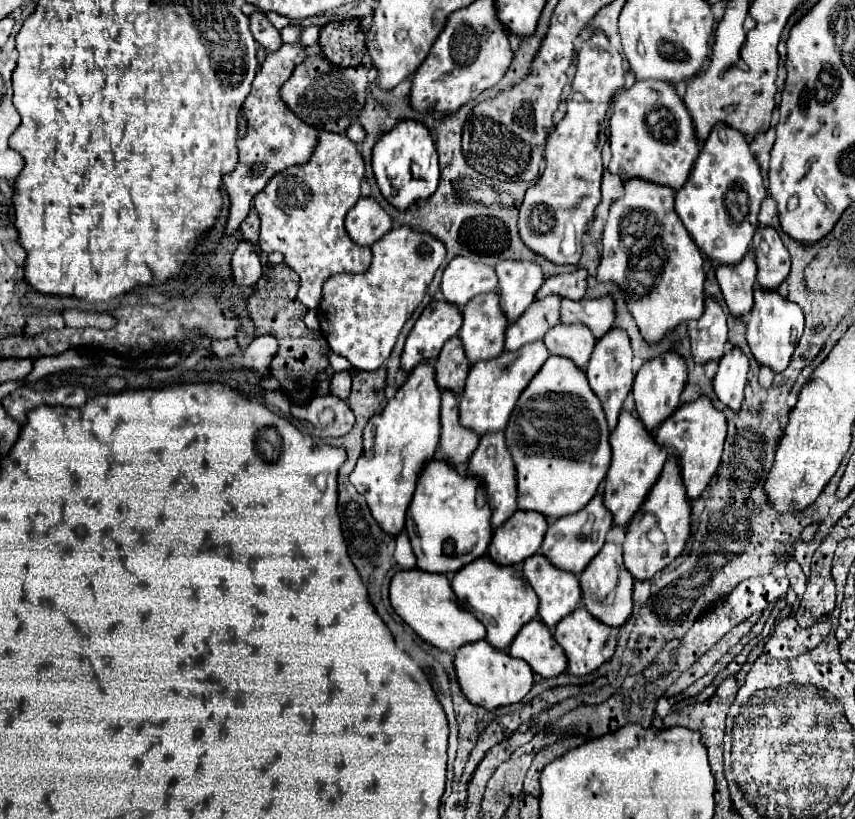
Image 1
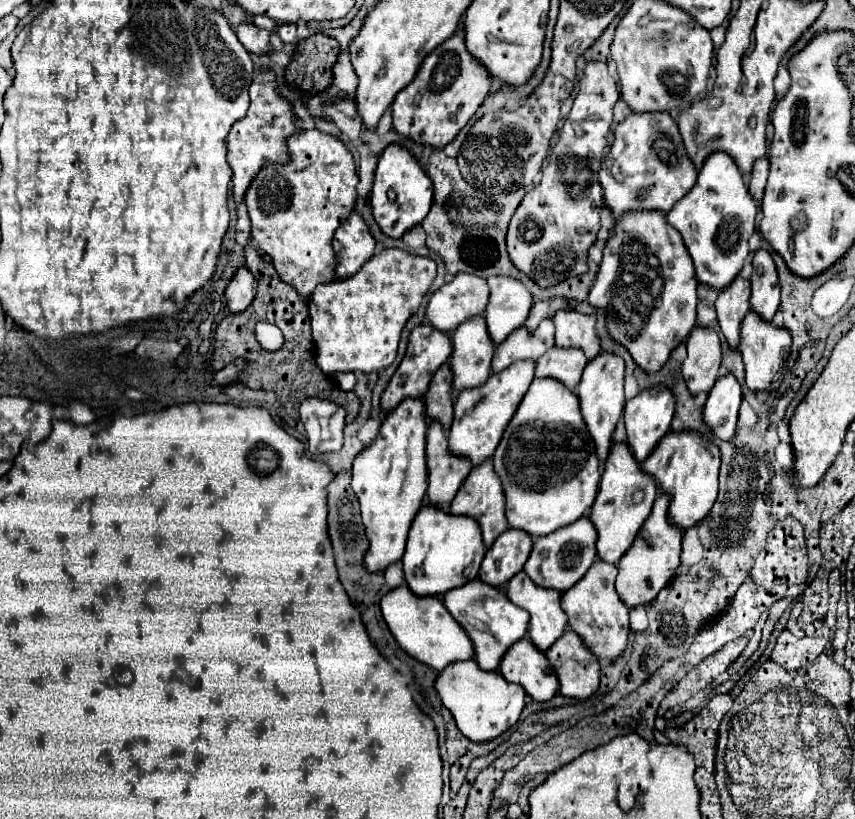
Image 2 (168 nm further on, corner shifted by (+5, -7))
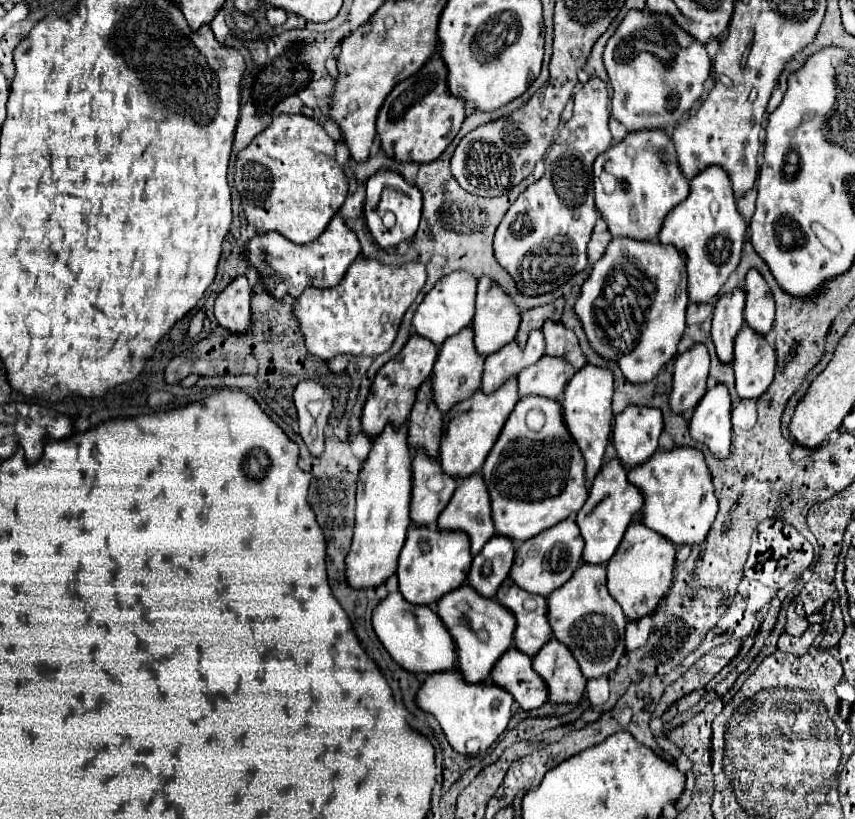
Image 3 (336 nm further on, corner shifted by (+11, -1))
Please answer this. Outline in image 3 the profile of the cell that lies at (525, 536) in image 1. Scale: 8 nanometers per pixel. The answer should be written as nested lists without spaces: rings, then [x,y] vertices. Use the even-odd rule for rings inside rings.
[[[493,536],[485,548],[473,558],[467,584],[483,598],[493,598],[501,582],[509,576],[515,546],[509,538]]]

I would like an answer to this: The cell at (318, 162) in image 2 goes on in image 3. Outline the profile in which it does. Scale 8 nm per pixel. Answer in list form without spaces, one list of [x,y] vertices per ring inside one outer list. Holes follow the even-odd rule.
[[[277,114],[271,118],[271,124],[237,154],[235,188],[241,196],[245,216],[249,224],[257,228],[257,234],[275,230],[295,244],[307,244],[313,242],[337,214],[347,198],[349,184],[341,166],[335,162],[335,142],[329,138],[321,124],[303,114]]]

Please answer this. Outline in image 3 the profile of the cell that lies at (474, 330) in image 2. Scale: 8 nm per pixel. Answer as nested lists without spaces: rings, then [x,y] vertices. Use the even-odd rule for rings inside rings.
[[[469,326],[443,342],[433,366],[433,378],[431,378],[433,400],[443,414],[447,414],[455,404],[471,398],[473,392],[481,388],[483,360],[485,358],[477,358],[477,354],[473,354],[473,334],[469,334]]]

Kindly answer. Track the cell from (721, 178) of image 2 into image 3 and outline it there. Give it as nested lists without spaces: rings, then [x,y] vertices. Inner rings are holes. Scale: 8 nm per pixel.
[[[711,166],[711,170],[703,170],[701,174],[697,174],[697,178],[693,178],[691,182],[691,194],[669,212],[659,234],[661,244],[671,244],[681,252],[681,256],[685,256],[687,292],[691,302],[707,304],[719,294],[721,286],[739,264],[745,230],[747,224],[737,212],[733,188],[729,186],[729,178],[725,178],[725,172],[719,170],[719,166]]]

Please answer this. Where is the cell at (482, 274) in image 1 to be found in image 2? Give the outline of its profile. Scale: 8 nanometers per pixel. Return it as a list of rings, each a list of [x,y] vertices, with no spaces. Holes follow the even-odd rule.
[[[459,272],[451,282],[445,282],[433,292],[427,304],[429,322],[431,326],[451,334],[469,316],[483,314],[487,296],[489,288],[483,278]]]

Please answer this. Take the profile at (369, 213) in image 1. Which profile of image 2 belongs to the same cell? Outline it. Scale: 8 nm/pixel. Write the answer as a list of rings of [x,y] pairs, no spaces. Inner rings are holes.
[[[357,210],[337,228],[333,238],[333,248],[337,254],[337,276],[347,278],[355,274],[373,254],[375,254],[375,238],[361,218]]]

